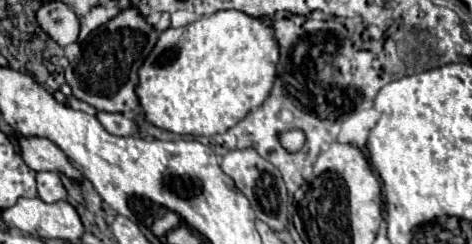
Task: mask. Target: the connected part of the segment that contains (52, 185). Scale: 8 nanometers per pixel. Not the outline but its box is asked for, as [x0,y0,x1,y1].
[37,172,67,204]

